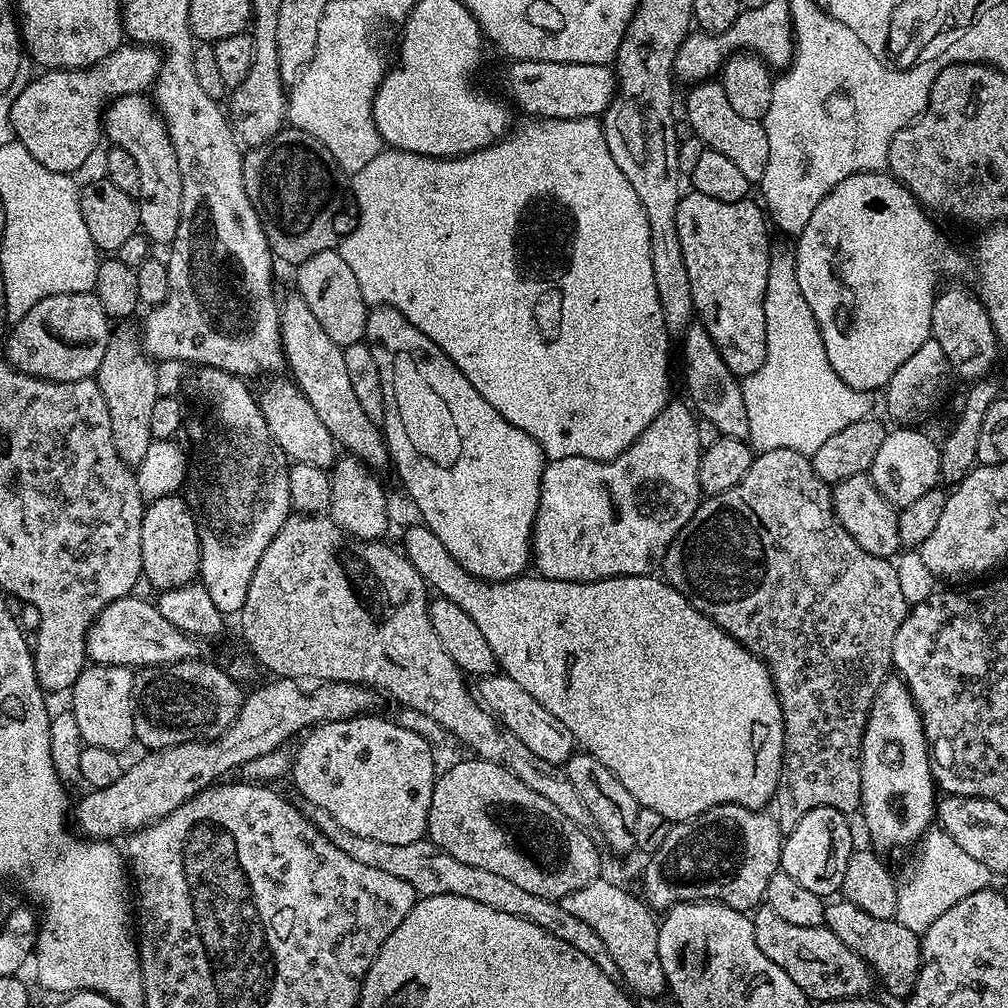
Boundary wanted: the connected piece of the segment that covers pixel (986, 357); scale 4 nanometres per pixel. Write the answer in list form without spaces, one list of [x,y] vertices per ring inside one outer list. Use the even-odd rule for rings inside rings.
[[[941,287],[937,291],[932,304],[931,339],[942,346],[942,354],[946,354],[949,369],[967,382],[985,379],[996,364],[996,331],[980,297],[969,289],[967,292],[964,288]]]

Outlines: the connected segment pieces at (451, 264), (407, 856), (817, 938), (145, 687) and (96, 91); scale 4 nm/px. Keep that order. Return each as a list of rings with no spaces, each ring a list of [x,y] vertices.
[[[532,118],[524,123],[528,124],[522,125],[521,128],[513,127],[503,140],[498,140],[495,144],[472,152],[468,156],[437,158],[403,152],[401,148],[382,150],[374,158],[374,162],[366,162],[366,166],[362,166],[362,170],[358,170],[351,177],[350,191],[358,209],[358,219],[352,233],[338,246],[338,251],[342,258],[346,258],[346,266],[354,270],[354,278],[358,278],[362,298],[367,304],[398,309],[413,326],[422,330],[426,338],[433,340],[451,358],[454,366],[458,366],[462,374],[466,374],[474,390],[478,390],[478,394],[482,394],[482,398],[486,398],[486,402],[490,402],[490,406],[494,406],[494,410],[498,410],[498,414],[502,414],[506,422],[518,426],[518,430],[526,430],[526,434],[530,434],[530,438],[538,442],[538,446],[548,460],[557,460],[567,456],[590,458],[591,460],[612,460],[627,450],[639,438],[642,430],[646,430],[646,426],[650,426],[650,422],[654,422],[654,418],[670,403],[670,395],[668,396],[668,339],[670,339],[670,333],[668,327],[664,325],[662,302],[658,302],[658,286],[654,286],[654,266],[650,266],[650,224],[646,222],[646,212],[642,210],[642,202],[638,202],[638,194],[634,194],[634,186],[626,182],[626,174],[622,174],[614,158],[610,158],[610,146],[606,146],[604,126],[599,119],[538,120]]]
[[[306,799],[299,801],[298,807],[304,816],[316,827],[338,850],[350,854],[357,862],[371,866],[373,870],[382,870],[386,874],[394,874],[394,878],[402,878],[402,882],[410,882],[417,897],[437,896],[438,894],[458,894],[458,898],[470,898],[474,902],[482,902],[482,906],[491,906],[493,910],[502,910],[502,914],[514,914],[514,918],[522,918],[526,922],[534,922],[534,926],[542,926],[554,938],[562,938],[562,942],[570,942],[574,950],[582,950],[590,962],[602,970],[611,980],[620,980],[618,966],[614,966],[614,958],[610,958],[610,950],[606,950],[602,938],[582,922],[582,918],[574,918],[570,910],[566,910],[554,900],[547,900],[538,894],[529,894],[522,890],[515,882],[493,874],[490,870],[481,870],[479,866],[466,866],[466,862],[458,862],[450,854],[446,854],[425,838],[418,842],[406,842],[406,846],[393,846],[391,842],[377,842],[374,838],[362,838],[362,834],[350,834],[346,826],[340,825],[331,814],[326,814],[322,806],[314,806]]]
[[[760,906],[751,913],[754,926],[754,942],[774,966],[786,970],[791,980],[813,1001],[851,1000],[864,998],[874,985],[874,973],[868,963],[846,942],[842,942],[829,928],[803,928],[784,921],[766,906]]]
[[[200,659],[161,664],[158,668],[142,668],[135,673],[132,692],[135,707],[133,730],[135,739],[139,742],[141,740],[145,749],[169,748],[195,740],[213,740],[232,725],[234,718],[238,718],[238,710],[244,704],[245,698],[245,693],[240,692],[241,685],[221,665],[219,668],[216,664],[207,664]]]
[[[125,42],[106,57],[102,57],[96,64],[87,68],[58,68],[41,71],[16,96],[12,109],[8,112],[8,120],[12,123],[11,135],[19,140],[46,170],[76,174],[76,171],[87,162],[96,148],[96,143],[102,140],[102,121],[105,111],[112,101],[120,96],[147,93],[153,87],[156,76],[160,73],[162,53],[159,48],[151,44]]]

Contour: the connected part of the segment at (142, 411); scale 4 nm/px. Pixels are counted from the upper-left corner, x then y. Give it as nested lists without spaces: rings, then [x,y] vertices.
[[[128,322],[121,323],[113,331],[102,358],[102,366],[98,366],[94,379],[102,390],[102,398],[106,398],[106,410],[110,410],[110,434],[114,434],[114,450],[118,450],[118,458],[122,458],[122,462],[135,466],[142,462],[147,447],[152,444],[150,410],[160,391],[156,381],[156,364],[141,347],[141,333],[137,329],[135,332],[130,325]]]

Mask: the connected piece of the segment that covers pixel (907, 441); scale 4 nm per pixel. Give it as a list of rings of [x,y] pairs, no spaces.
[[[896,426],[887,433],[870,469],[874,486],[897,509],[910,506],[926,490],[937,487],[940,478],[940,446],[916,426]]]

